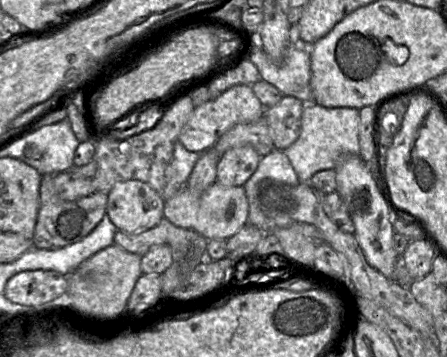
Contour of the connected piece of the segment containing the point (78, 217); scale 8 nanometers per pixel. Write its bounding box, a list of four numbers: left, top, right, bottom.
[33,175,108,250]

